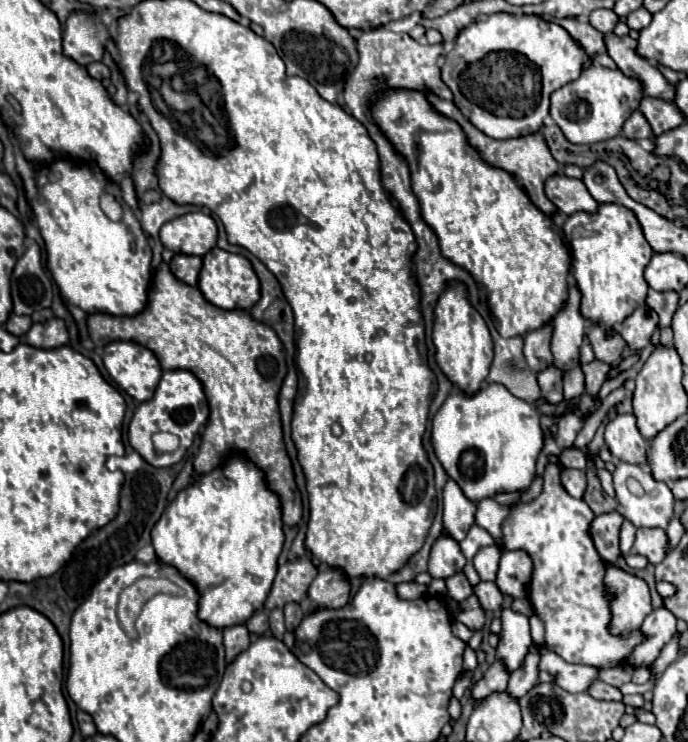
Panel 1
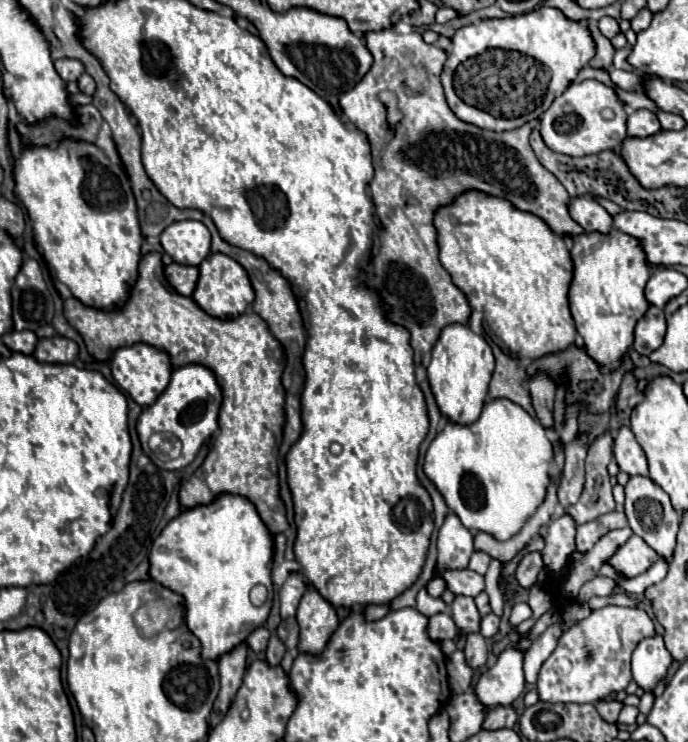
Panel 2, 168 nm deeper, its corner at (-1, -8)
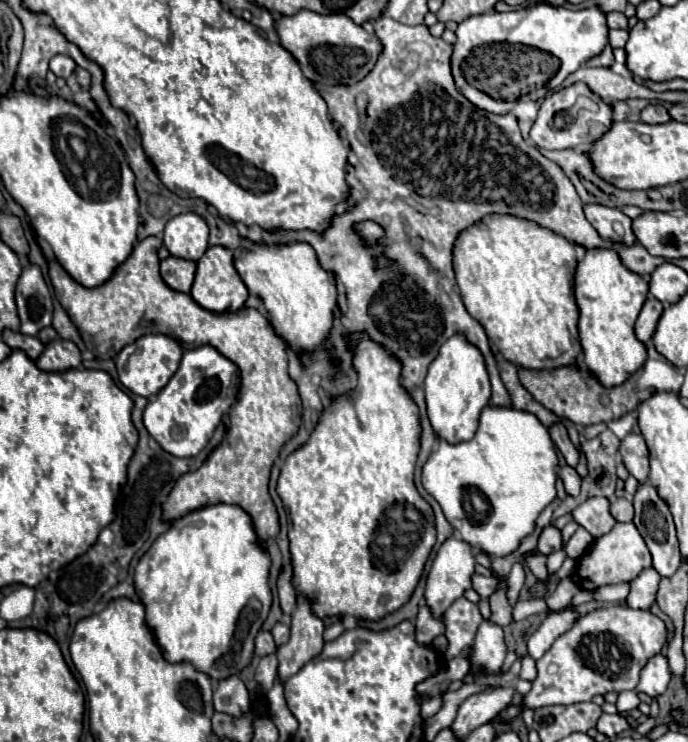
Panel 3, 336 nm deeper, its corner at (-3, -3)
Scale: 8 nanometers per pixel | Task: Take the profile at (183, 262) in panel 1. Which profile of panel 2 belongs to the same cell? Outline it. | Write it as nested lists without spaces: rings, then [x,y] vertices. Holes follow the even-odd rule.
[[[172,262],[170,266],[166,266],[164,274],[166,274],[168,284],[176,292],[180,292],[182,296],[192,296],[196,282],[198,282],[198,276],[200,276],[196,266],[184,266],[184,264],[178,264],[178,262]]]

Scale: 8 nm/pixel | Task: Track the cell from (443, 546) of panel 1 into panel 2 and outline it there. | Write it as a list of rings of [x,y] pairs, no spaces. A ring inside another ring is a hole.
[[[470,568],[464,570],[444,570],[438,574],[444,582],[446,588],[452,590],[454,594],[464,594],[464,596],[478,596],[484,590],[484,576],[472,572]]]

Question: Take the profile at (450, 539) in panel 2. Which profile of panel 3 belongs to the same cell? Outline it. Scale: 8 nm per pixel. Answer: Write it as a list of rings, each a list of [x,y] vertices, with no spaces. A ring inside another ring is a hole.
[[[450,537],[438,551],[434,563],[432,563],[432,569],[428,573],[428,579],[426,579],[426,605],[432,613],[432,617],[436,619],[442,619],[444,617],[444,611],[464,595],[466,589],[472,587],[472,573],[474,573],[474,555],[472,555],[472,549],[468,543],[464,543],[462,539],[458,537]]]

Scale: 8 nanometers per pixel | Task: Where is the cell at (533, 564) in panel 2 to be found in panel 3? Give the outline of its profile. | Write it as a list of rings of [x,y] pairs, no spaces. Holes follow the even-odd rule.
[[[546,525],[538,537],[538,551],[544,555],[550,555],[552,551],[562,549],[562,531],[556,525]]]

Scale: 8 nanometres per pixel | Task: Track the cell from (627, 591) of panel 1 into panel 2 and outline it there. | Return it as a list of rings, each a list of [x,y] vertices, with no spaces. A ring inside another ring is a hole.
[[[604,606],[598,610],[592,610],[592,614],[572,628],[564,630],[560,636],[558,648],[552,652],[552,656],[542,664],[536,688],[540,694],[540,700],[546,702],[596,702],[600,698],[610,696],[612,692],[620,692],[628,686],[632,680],[630,672],[630,658],[636,648],[636,644],[654,634],[654,622],[642,608],[624,608],[624,606]]]

